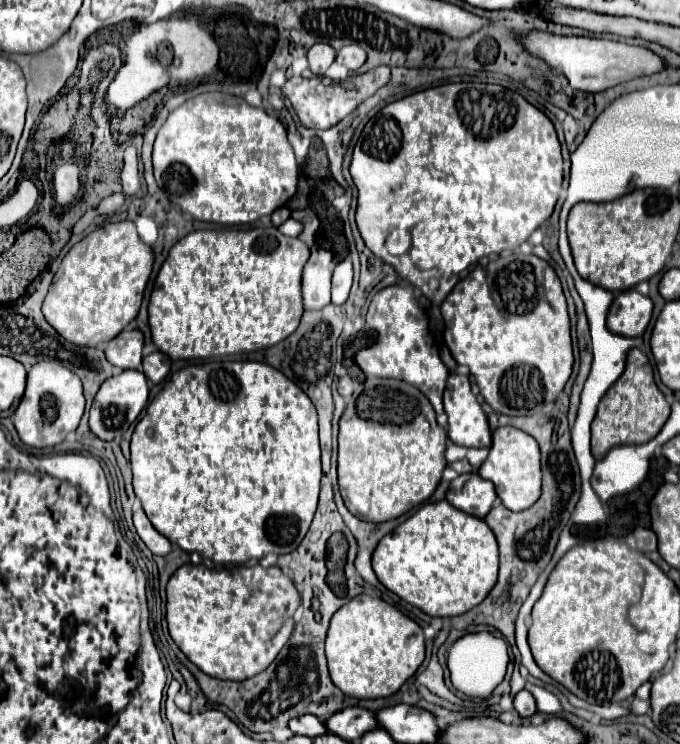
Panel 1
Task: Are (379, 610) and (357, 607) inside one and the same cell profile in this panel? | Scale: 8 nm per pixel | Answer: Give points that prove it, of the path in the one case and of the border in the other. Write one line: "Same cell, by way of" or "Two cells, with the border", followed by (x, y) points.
Same cell, by way of (368, 608)

